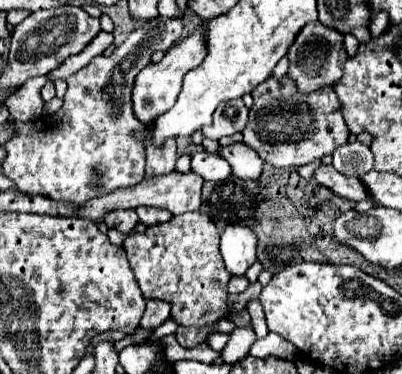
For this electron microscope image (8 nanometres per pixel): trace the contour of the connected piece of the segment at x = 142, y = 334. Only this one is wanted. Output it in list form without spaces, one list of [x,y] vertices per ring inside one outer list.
[[[139,326],[133,334],[127,335],[124,339],[115,342],[114,348],[117,353],[120,353],[125,347],[132,344],[142,344],[151,335],[153,331]]]

